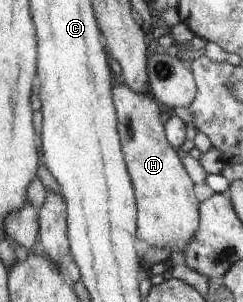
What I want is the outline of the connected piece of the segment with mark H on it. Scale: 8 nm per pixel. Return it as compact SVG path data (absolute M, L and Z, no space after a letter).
M117 82L112 88L112 99L118 120L118 133L125 164L133 185L138 215L136 218L136 233L139 240L147 242L150 247L168 249L174 252L185 252L186 246L191 242L192 236L199 228L200 214L198 211L200 202L193 191L193 181L189 177L178 151L167 140L161 114L156 100L149 92L137 94L127 85Z

